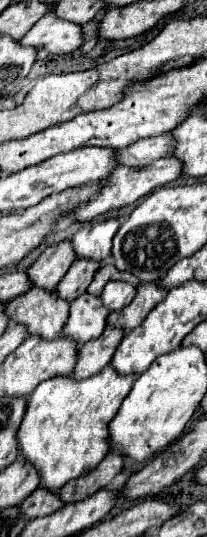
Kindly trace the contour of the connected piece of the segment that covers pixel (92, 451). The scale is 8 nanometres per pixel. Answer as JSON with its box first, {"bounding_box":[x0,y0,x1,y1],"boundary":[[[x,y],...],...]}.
{"bounding_box":[18,364,134,490],"boundary":[[[108,364],[88,380],[54,376],[38,384],[28,400],[28,410],[18,430],[18,442],[22,456],[40,472],[42,486],[60,490],[72,478],[78,478],[100,464],[110,452],[108,424],[128,396],[132,382],[134,376],[118,376]]]}

